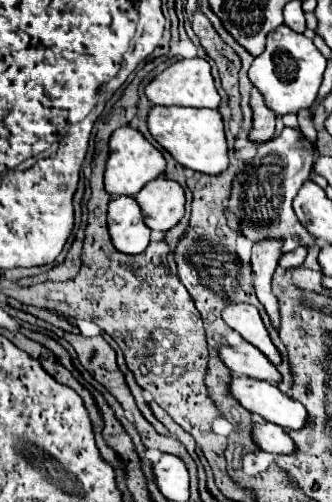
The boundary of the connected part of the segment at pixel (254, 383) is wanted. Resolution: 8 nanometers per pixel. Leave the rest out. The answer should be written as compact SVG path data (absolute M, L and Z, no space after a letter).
M232 378L232 398L252 414L282 426L284 430L298 430L306 424L306 408L282 394L274 384L254 378Z

